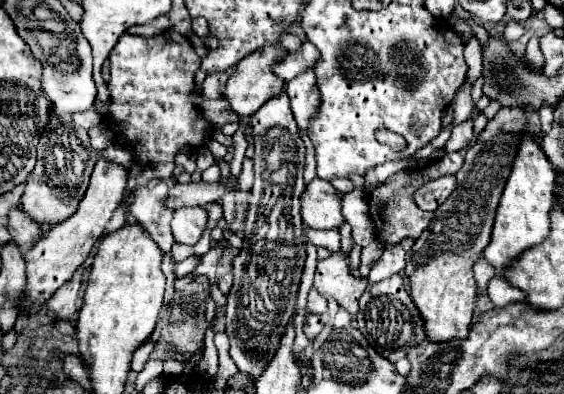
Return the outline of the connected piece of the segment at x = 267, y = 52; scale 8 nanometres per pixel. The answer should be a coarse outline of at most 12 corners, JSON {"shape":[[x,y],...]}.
{"shape":[[262,46],[236,64],[222,90],[232,112],[252,116],[284,90],[272,72],[286,50]]}

